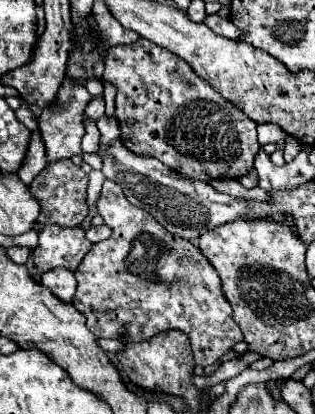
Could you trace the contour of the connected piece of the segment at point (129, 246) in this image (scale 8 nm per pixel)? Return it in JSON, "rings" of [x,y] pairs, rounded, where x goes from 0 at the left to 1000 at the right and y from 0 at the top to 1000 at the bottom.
{"rings":[[[330,440],[305,488],[305,512],[330,527],[330,541],[356,551],[356,575],[292,594],[286,618],[273,618],[260,643],[248,643],[248,700],[229,729],[273,763],[279,797],[305,807],[305,816],[375,816],[406,797],[406,812],[425,821],[476,816],[514,797],[578,797],[603,812],[616,870],[635,884],[673,884],[698,874],[705,860],[737,850],[743,831],[756,831],[775,807],[737,763],[737,739],[705,705],[692,657],[641,604],[610,585],[540,565],[470,512],[419,498],[368,440]]]}

